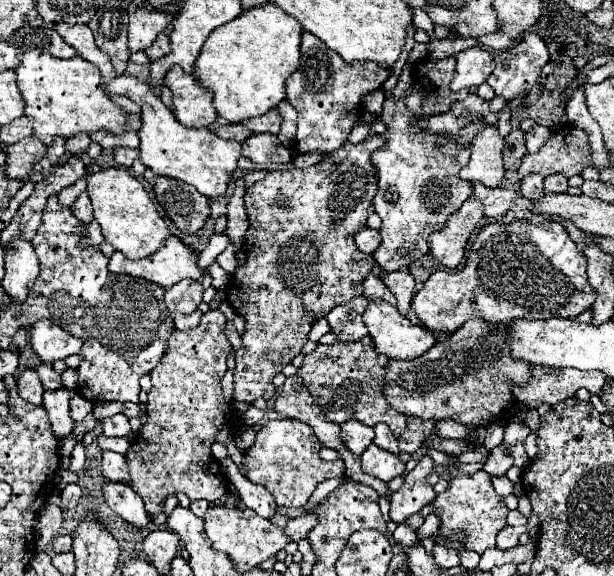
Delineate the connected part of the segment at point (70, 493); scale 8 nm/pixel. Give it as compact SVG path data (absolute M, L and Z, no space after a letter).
M68 483L68 485L62 489L62 493L60 493L62 503L64 503L64 507L66 507L66 509L76 507L76 503L78 503L80 495L82 495L82 489L80 489L80 485L76 485L76 483Z

